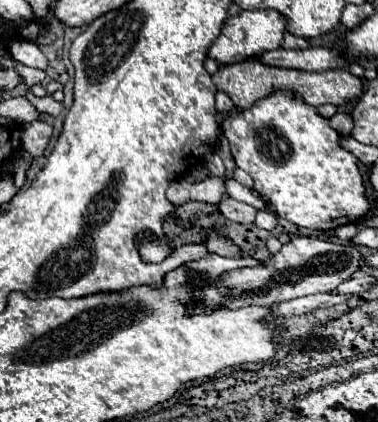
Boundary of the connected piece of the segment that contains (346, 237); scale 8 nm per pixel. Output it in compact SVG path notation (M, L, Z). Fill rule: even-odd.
M345 224L345 226L339 226L335 230L335 236L343 242L351 242L351 238L359 232L359 224Z

